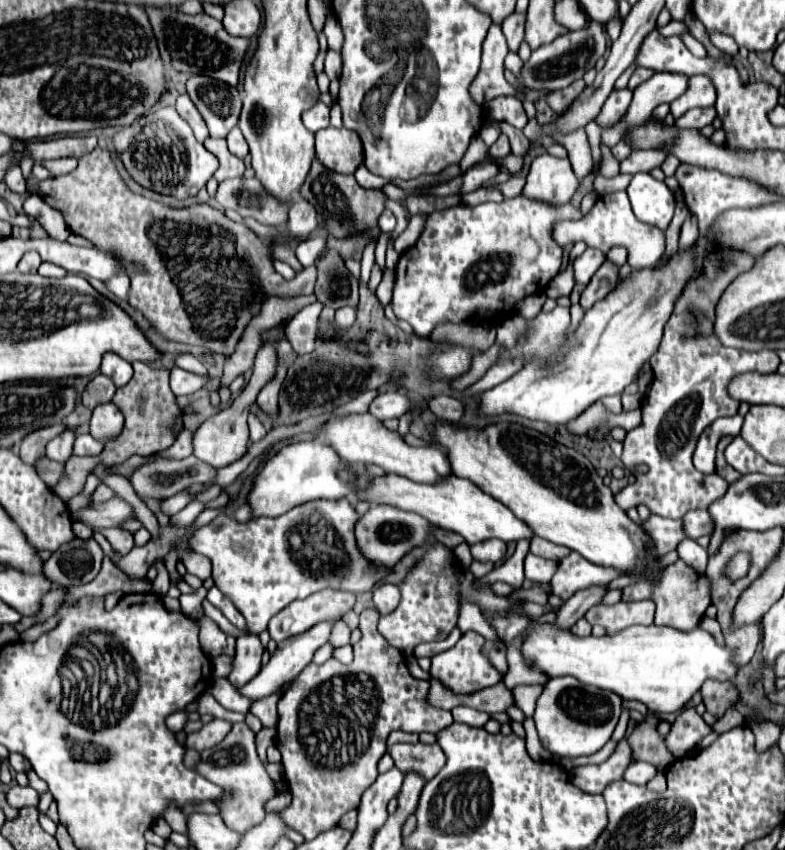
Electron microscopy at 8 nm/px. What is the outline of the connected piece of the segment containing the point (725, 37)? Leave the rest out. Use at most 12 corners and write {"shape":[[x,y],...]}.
{"shape":[[713,32],[711,42],[719,50],[737,54],[737,42],[729,34]]}

